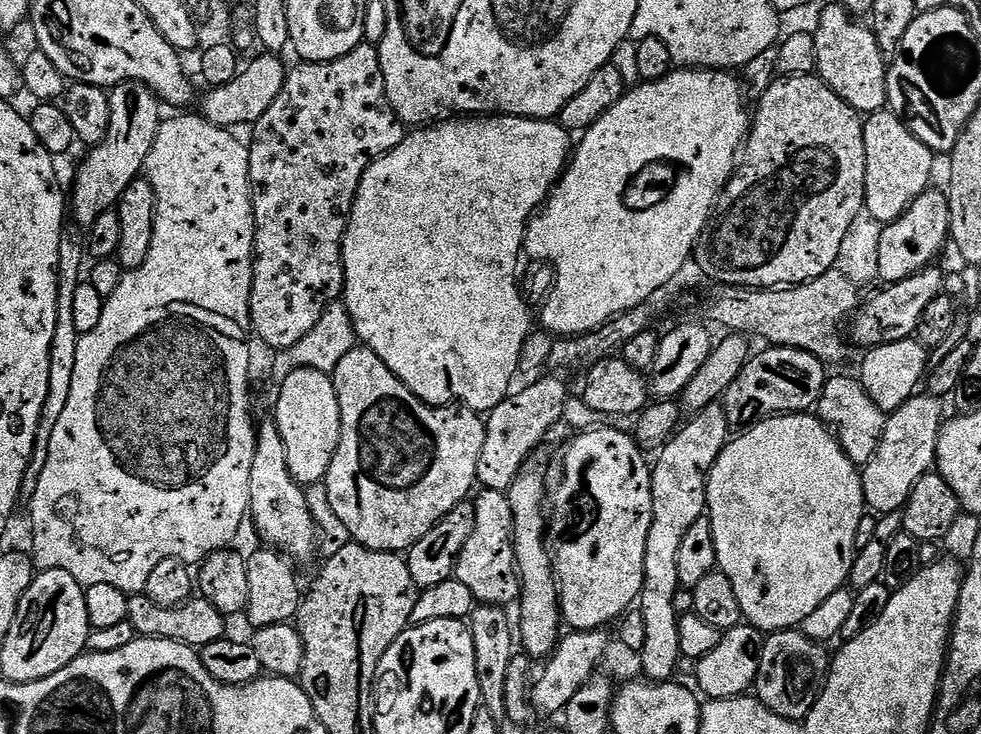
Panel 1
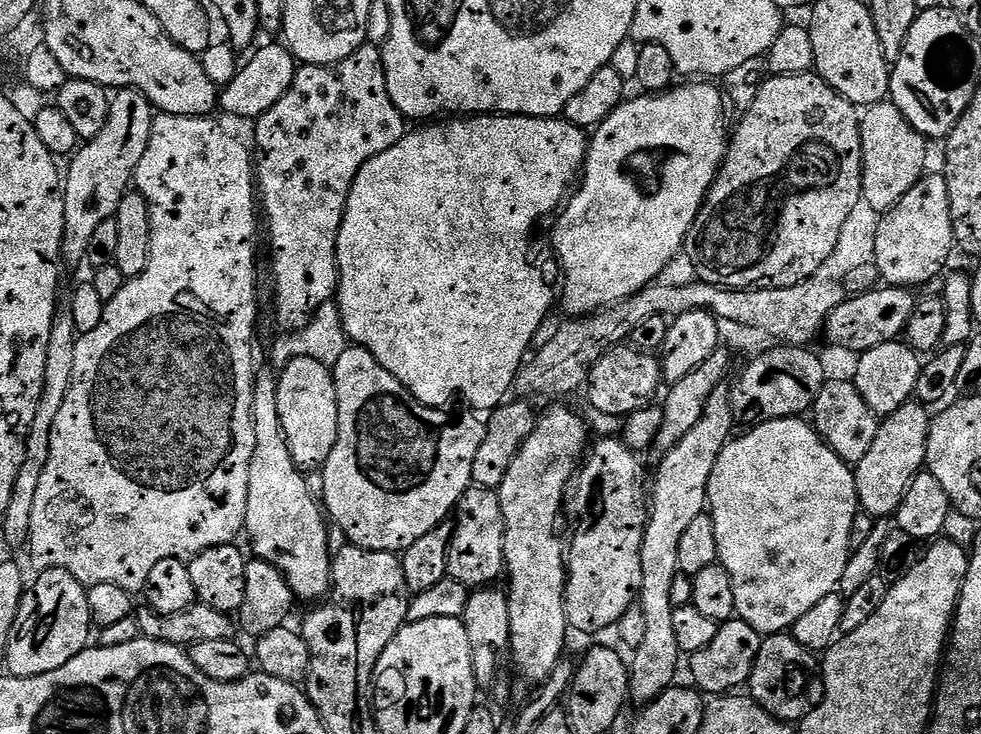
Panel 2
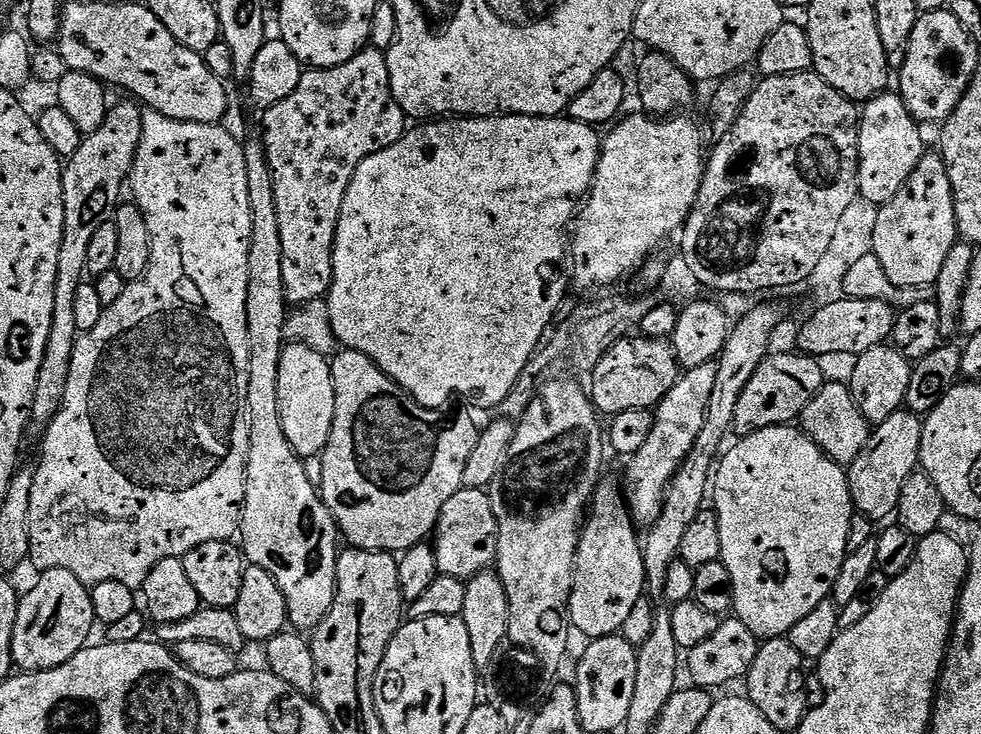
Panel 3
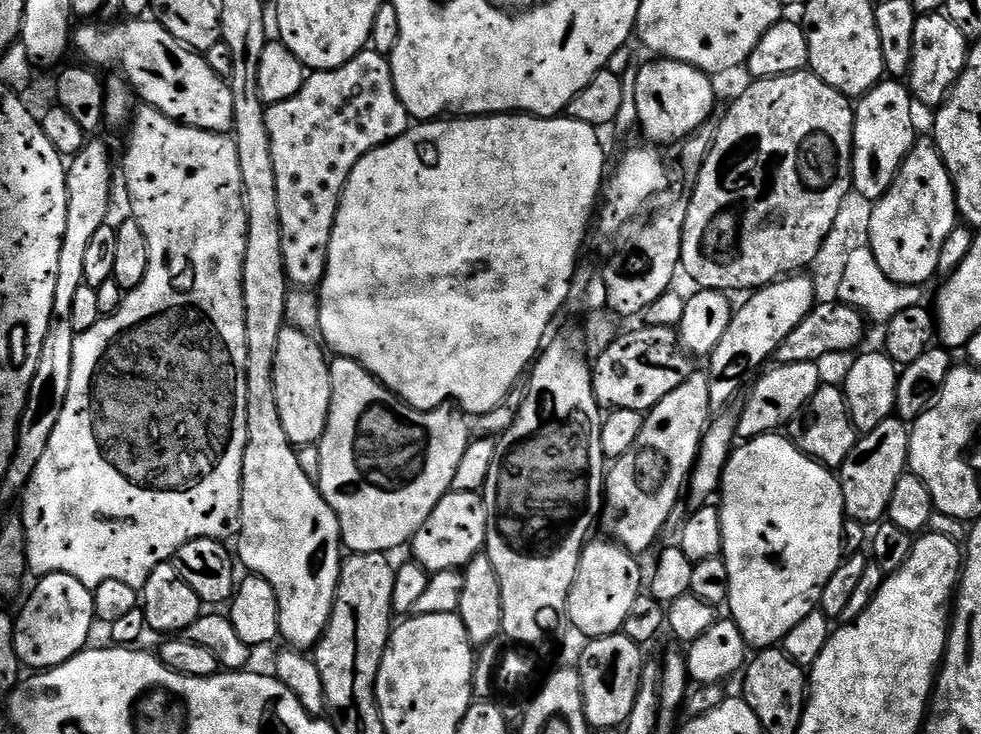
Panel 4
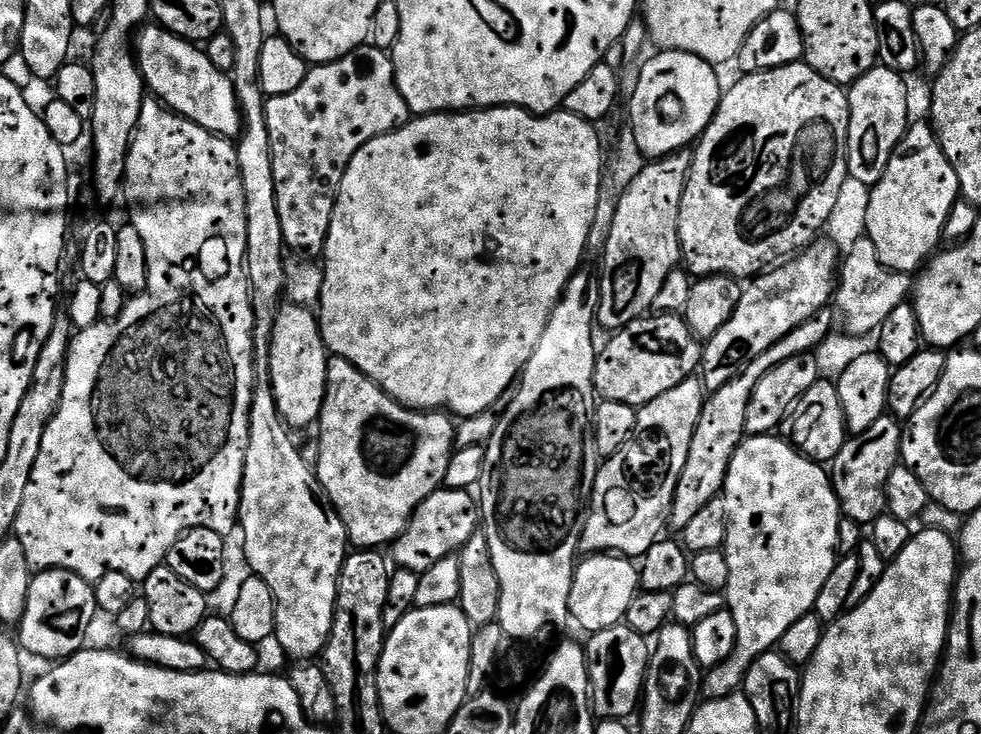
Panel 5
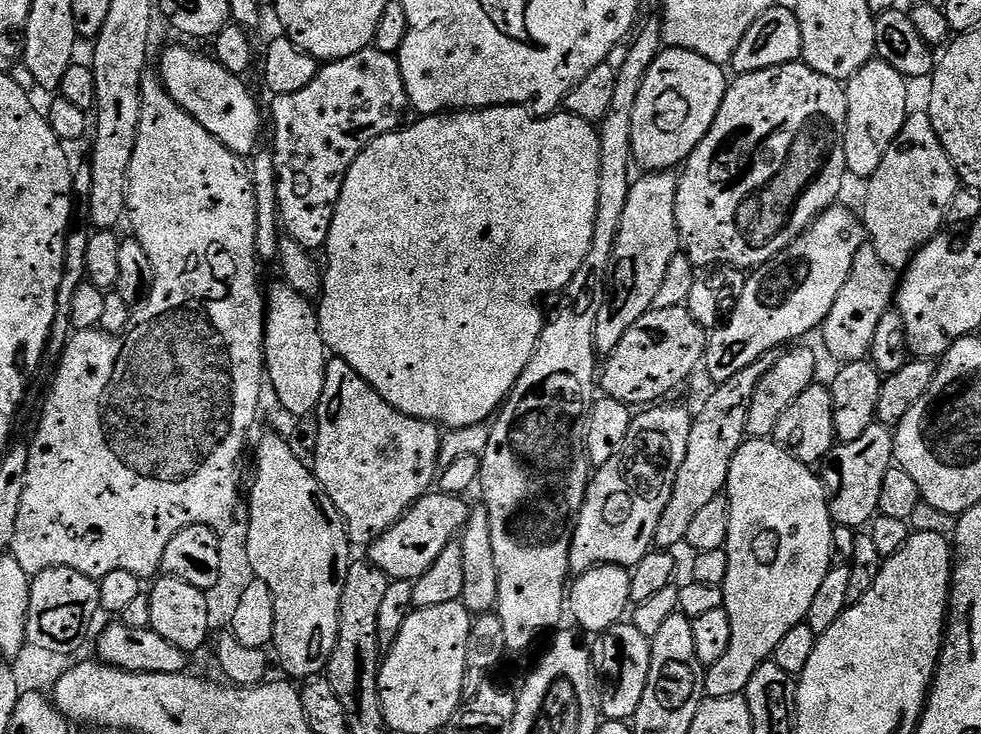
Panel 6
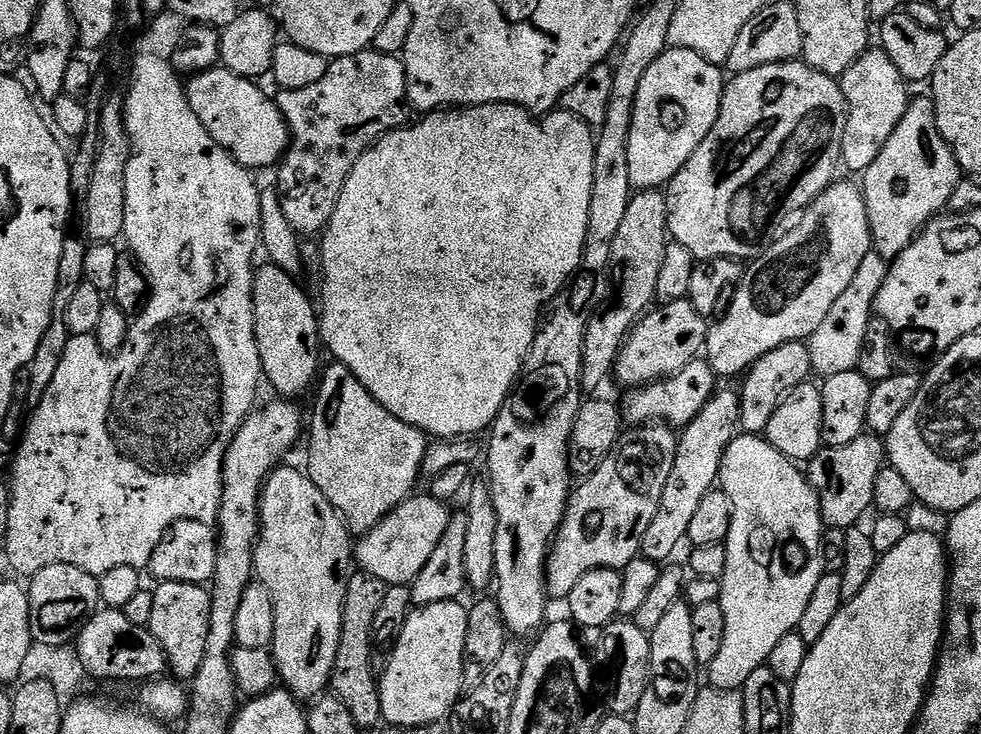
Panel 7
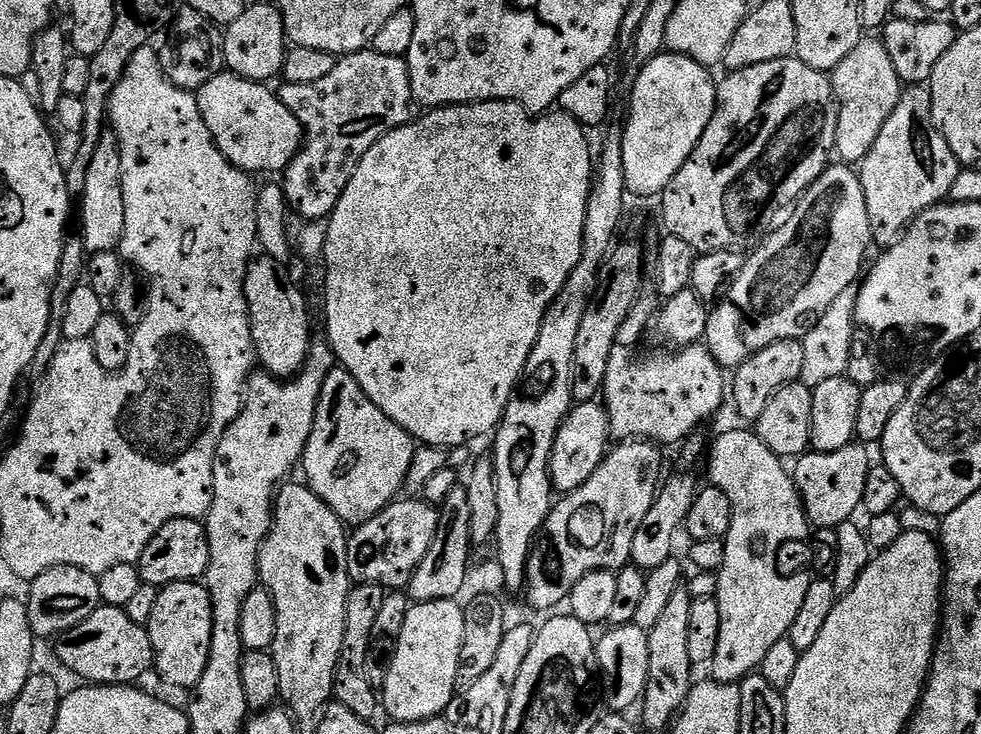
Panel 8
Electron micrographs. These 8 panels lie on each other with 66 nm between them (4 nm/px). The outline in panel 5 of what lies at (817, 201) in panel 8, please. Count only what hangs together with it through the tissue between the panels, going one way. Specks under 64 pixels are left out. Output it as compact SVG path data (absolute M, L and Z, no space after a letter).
M817 242L795 258L757 275L749 283L753 284L741 291L740 300L726 326L722 326L722 330L718 330L718 334L709 338L702 348L702 373L704 372L702 383L709 393L718 391L734 378L738 378L738 374L742 374L742 370L746 370L746 366L750 366L754 358L766 354L766 350L770 350L774 342L786 338L790 330L802 326L809 318L829 307L837 289L838 256L836 260L836 255L838 255L837 249L831 243Z

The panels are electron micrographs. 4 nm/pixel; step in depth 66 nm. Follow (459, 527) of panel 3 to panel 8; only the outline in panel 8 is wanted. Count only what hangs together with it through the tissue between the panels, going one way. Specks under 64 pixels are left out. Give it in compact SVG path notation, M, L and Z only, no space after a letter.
M423 498L393 500L349 535L349 576L356 584L380 584L385 590L407 589L414 570L426 558L426 550L430 550L430 542L434 542L434 534L438 534L439 521L437 505Z

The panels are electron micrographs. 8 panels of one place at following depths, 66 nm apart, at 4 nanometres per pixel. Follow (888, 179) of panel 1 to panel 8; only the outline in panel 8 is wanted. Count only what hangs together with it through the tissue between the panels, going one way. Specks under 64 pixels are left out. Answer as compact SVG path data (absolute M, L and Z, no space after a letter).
M861 38L858 46L854 46L854 50L850 50L850 54L846 54L846 58L842 58L842 62L838 62L838 66L832 69L830 79L836 95L836 105L840 107L835 155L843 163L856 166L866 158L866 154L870 154L870 146L874 146L878 134L882 134L886 118L894 114L902 82L898 78L898 70L894 70L894 62L890 62L890 54L886 54L883 39L880 38Z

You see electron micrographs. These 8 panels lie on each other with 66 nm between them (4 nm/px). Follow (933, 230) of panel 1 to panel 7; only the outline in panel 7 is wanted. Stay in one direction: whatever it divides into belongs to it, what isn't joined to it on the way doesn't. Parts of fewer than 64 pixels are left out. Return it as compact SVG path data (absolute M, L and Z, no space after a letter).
M913 99L898 126L894 126L890 142L882 146L882 154L878 154L862 173L862 191L874 251L885 258L900 254L930 221L945 211L961 179L956 156L936 128L931 99Z

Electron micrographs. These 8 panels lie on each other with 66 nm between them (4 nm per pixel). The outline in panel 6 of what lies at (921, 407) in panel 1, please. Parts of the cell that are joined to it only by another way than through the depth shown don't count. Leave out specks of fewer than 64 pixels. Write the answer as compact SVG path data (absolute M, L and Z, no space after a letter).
M879 422L872 424L854 442L837 443L822 461L822 479L828 495L828 509L833 525L841 524L853 530L869 523L879 513L882 498L882 482L886 479L886 470L894 467L893 429Z

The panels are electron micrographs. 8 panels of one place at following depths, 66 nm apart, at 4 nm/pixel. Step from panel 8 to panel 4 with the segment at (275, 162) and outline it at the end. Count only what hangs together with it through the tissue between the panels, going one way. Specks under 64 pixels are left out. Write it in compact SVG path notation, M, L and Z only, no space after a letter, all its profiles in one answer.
M128 18L125 24L112 24L109 28L103 28L100 22L84 22L80 29L74 32L74 48L77 48L85 56L89 65L100 68L112 68L119 70L124 79L132 85L133 93L140 96L145 105L157 108L162 114L181 124L189 124L191 128L201 128L207 132L219 132L228 134L232 132L234 122L234 98L232 88L227 79L218 74L208 64L207 59L201 53L190 49L174 34L170 34L155 18Z

